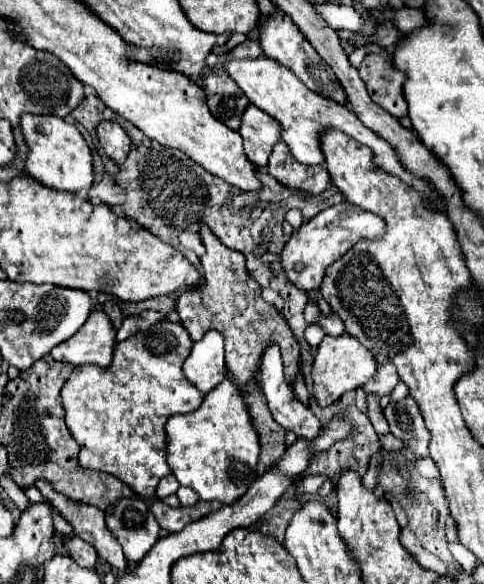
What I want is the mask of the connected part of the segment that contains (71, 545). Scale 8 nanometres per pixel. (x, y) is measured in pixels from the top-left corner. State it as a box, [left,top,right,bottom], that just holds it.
[64,536,98,568]

